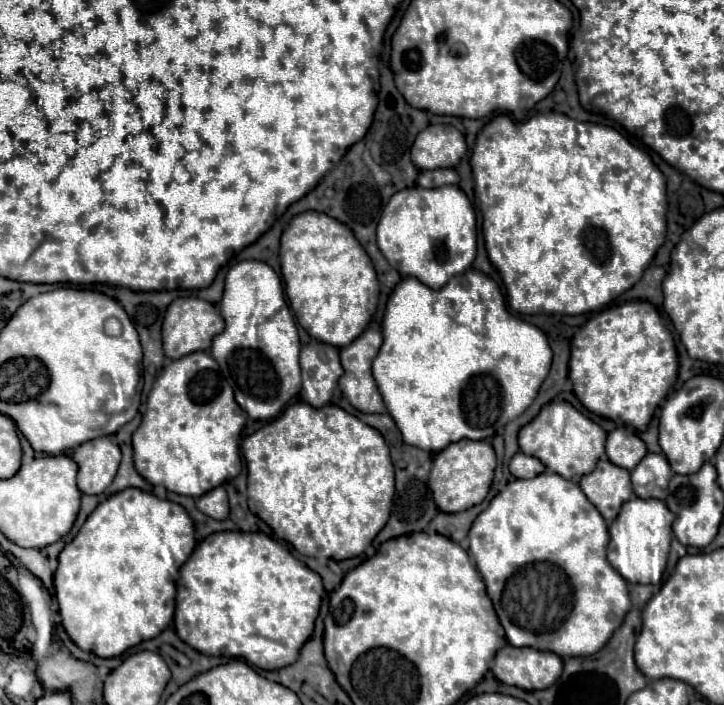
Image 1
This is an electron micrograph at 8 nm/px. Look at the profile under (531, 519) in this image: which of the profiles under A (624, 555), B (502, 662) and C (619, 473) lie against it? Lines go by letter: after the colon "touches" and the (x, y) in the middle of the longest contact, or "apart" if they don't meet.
A: touches (608, 559)
B: touches (537, 649)
C: touches (591, 502)

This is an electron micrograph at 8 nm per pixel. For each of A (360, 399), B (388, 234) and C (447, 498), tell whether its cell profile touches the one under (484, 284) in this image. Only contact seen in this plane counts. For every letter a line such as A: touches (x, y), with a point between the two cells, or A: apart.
A: touches (374, 377)
B: touches (430, 286)
C: touches (461, 440)

